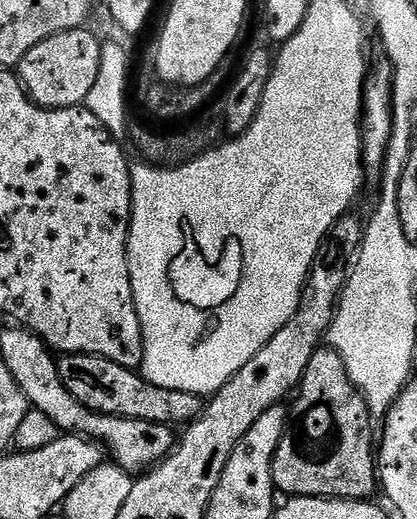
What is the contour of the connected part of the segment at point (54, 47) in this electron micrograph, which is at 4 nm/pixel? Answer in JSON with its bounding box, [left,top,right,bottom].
[18,26,102,108]

